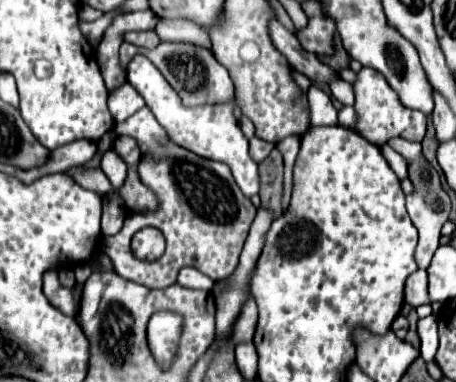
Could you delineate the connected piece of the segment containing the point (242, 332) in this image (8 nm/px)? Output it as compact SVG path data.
M250 296L246 306L242 308L238 324L234 326L234 342L238 344L238 342L244 342L244 340L252 340L254 330L256 330L256 322L258 322L258 308L256 308L254 298Z

